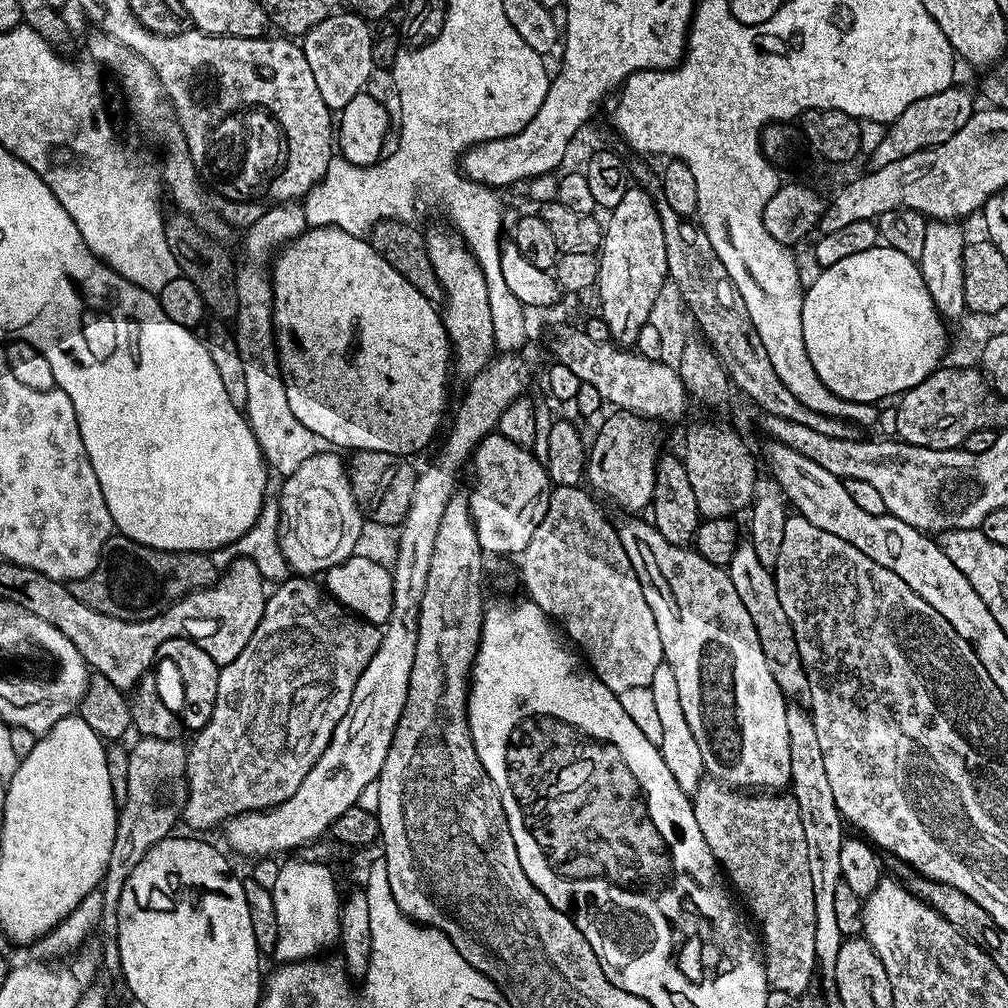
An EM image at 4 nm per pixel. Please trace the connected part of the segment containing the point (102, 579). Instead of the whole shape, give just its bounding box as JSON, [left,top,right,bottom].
[70,534,218,620]

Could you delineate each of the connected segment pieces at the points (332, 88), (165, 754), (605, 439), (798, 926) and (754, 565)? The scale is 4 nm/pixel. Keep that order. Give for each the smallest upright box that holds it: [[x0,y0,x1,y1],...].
[[302,11,374,114],[98,736,188,974],[586,411,658,514],[691,778,818,997],[726,542,808,697]]

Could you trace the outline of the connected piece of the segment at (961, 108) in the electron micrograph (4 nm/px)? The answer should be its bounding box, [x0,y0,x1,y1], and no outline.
[871,86,973,167]

